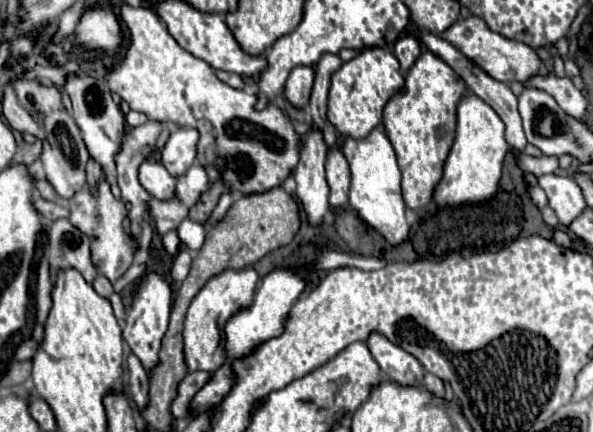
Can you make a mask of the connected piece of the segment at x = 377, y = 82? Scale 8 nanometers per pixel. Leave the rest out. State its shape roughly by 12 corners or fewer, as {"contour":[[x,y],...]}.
{"contour":[[363,49],[331,75],[327,119],[367,137],[403,89],[395,55]]}

